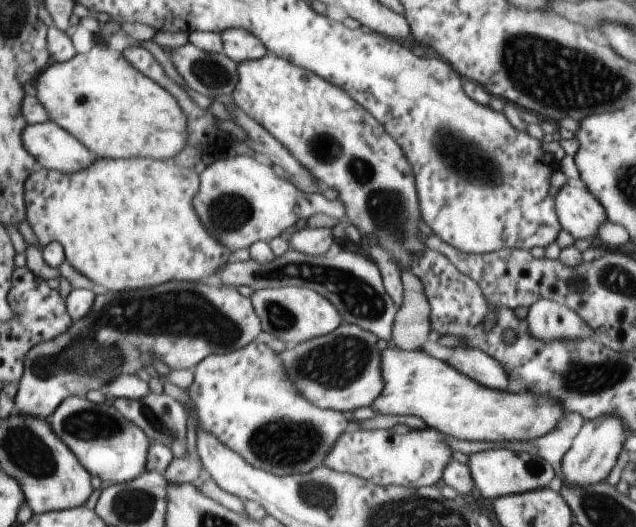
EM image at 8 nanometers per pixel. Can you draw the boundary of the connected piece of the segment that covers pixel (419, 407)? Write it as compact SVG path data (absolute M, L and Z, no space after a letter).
M388 347L381 351L380 357L385 387L381 396L370 405L374 412L419 417L436 432L458 440L497 443L532 440L553 432L557 422L566 413L559 402L544 399L540 395L536 397L526 389L521 393L493 391L420 349Z

